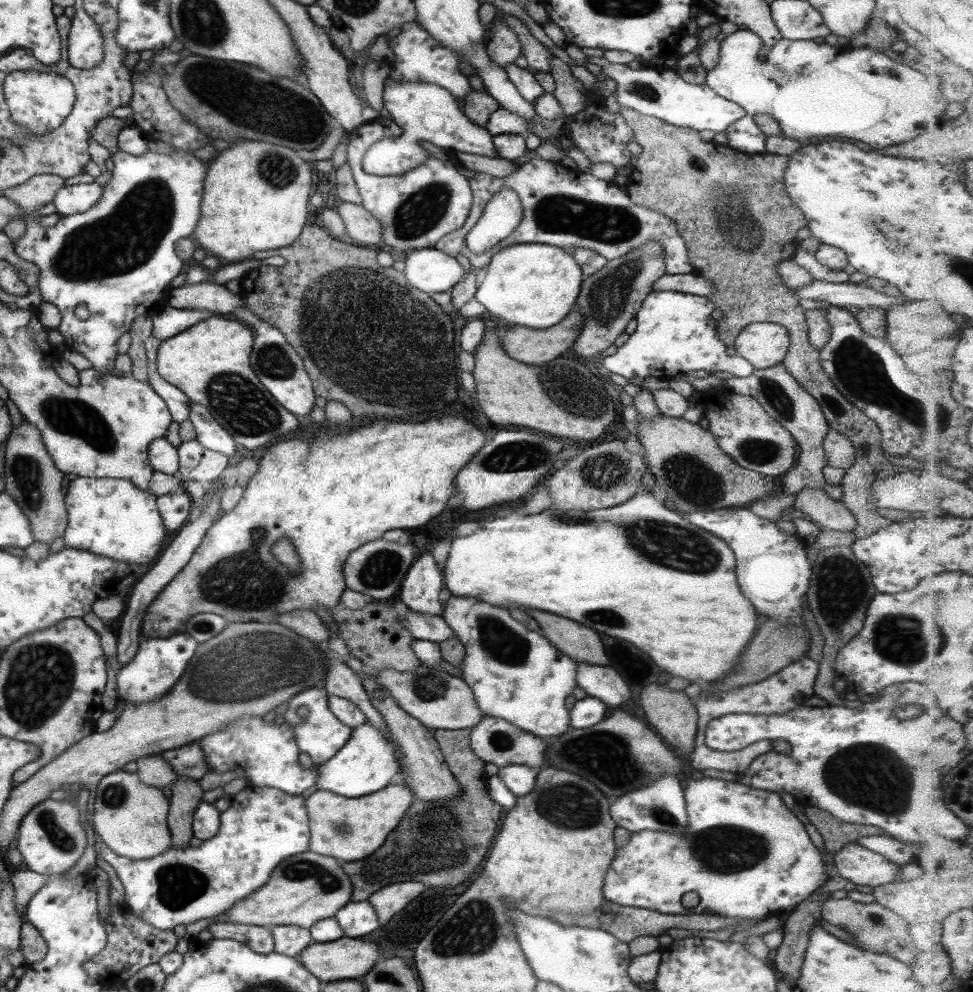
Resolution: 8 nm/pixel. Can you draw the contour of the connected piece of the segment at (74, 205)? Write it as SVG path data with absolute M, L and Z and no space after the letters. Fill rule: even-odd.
M95 182L63 185L53 195L52 204L60 217L75 213L84 213L89 207L99 202L103 188Z

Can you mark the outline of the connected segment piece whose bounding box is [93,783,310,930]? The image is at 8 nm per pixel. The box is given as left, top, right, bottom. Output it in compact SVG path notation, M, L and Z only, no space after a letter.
M246 783L243 790L231 796L229 808L220 813L220 826L215 836L201 842L197 848L175 849L170 846L163 855L147 860L131 860L116 856L100 840L95 840L93 851L115 871L124 889L124 904L131 913L157 930L173 930L177 925L187 926L198 920L215 919L229 911L233 902L263 887L283 858L303 852L310 838L305 810L305 800L301 795L288 795L276 788Z

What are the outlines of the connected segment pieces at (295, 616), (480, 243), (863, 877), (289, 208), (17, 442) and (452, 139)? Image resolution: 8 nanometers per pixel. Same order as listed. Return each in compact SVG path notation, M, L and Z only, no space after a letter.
M293 610L292 612L278 615L273 621L314 643L321 642L324 644L329 638L327 625L321 623L321 618L313 611Z
M501 188L483 206L481 216L465 234L467 249L475 254L489 250L517 228L522 216L517 194L509 188Z
M849 843L833 855L837 874L859 886L875 888L895 882L901 867L875 852L862 848L859 844Z
M239 140L231 148L217 152L217 156L212 157L209 166L205 168L201 216L193 230L195 242L205 252L229 263L242 261L259 250L273 250L291 244L301 234L307 220L312 172L309 162L300 158L297 151L277 144Z
M23 418L17 427L12 428L4 446L4 491L13 497L20 505L21 512L28 517L33 541L49 545L55 538L63 536L67 526L64 494L61 493L64 475L55 468L47 454L36 426Z
M391 78L383 80L383 108L390 114L390 118L403 132L406 139L448 149L452 154L465 152L493 158L496 150L492 137L485 127L473 124L462 112L461 103L453 98L451 92L433 83L425 82L393 82Z

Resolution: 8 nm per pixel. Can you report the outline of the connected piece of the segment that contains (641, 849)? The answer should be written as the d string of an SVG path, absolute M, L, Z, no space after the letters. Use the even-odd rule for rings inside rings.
M705 776L705 778L699 778L699 780L683 780L683 787L687 827L676 834L660 832L659 830L643 830L631 833L627 844L616 850L611 864L604 875L602 892L605 901L625 905L626 907L653 910L660 912L662 915L687 916L690 914L701 914L703 910L709 908L713 914L721 914L721 916L727 916L727 918L766 918L772 914L790 912L793 906L796 906L801 900L805 900L811 892L822 886L825 880L825 872L821 856L817 848L810 842L802 823L797 820L793 813L785 810L786 806L781 801L778 793L749 788L749 786L739 784L733 779L717 778L716 776ZM685 892L695 892L697 894L698 903L696 907L686 908L681 905L681 896Z

